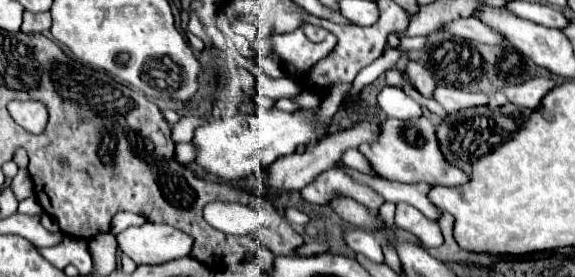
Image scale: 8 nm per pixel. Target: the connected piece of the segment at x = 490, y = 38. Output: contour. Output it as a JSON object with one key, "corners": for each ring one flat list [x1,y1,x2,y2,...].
{"corners":[[472,16,444,24,444,32,450,32,456,38,474,40,474,42,482,42,482,44,504,44,504,38,498,32,488,28,484,22,474,20]]}

